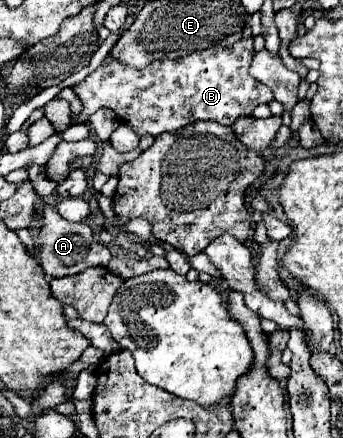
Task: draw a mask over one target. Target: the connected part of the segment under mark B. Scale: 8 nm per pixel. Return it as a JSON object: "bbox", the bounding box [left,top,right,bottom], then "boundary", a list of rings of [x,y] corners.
{"bbox":[74,38,274,136],"boundary":[[[246,38],[230,48],[212,46],[180,60],[152,62],[142,70],[106,58],[98,70],[74,86],[74,92],[82,102],[82,110],[74,122],[82,124],[96,110],[110,108],[128,122],[138,136],[174,132],[194,120],[214,120],[230,126],[238,116],[252,114],[258,104],[274,100],[270,88],[258,84],[258,80],[248,74],[252,54],[252,38]]]}

